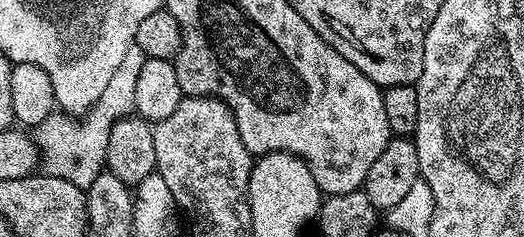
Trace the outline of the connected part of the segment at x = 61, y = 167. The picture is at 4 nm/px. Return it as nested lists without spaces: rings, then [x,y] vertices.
[[[136,43],[132,44],[130,50],[126,50],[126,55],[122,57],[114,78],[110,78],[106,90],[102,90],[102,98],[98,98],[96,105],[83,113],[82,118],[73,118],[68,114],[53,114],[46,117],[41,124],[35,125],[34,139],[42,157],[43,175],[66,178],[66,182],[74,182],[74,186],[85,190],[98,178],[105,167],[109,127],[134,109],[134,89],[144,59],[146,57],[139,46]]]

